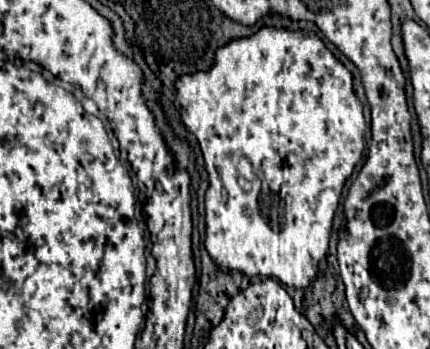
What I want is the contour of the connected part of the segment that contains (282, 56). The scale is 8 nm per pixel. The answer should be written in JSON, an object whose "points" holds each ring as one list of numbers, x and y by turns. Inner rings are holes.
{"points":[[262,26,256,34,246,36,242,40,230,40,226,46,218,48,214,52,214,64,208,70,198,70,194,74,182,74,174,82,174,106,180,108,180,118,186,130,190,130,204,154,210,186,206,190,206,240,204,248,214,260,214,264,228,272,236,270,248,278,252,276,272,276,278,278,284,286,294,290,306,290,312,286,312,282,320,274,320,264,328,256,328,244,330,244,330,232,334,224,334,214,338,210,338,202,342,196,342,188,350,174,354,172,356,164,362,158,362,150,366,146,364,132,366,132,366,120,362,102,358,100,354,86,352,86,352,74,344,68,344,64,324,46,324,42,308,32,308,30,290,30,290,28,276,28,276,26],[236,174,244,174,244,178,252,178,254,186,250,192,244,192,242,186,236,182],[222,188,228,192,226,204,222,202]]}

